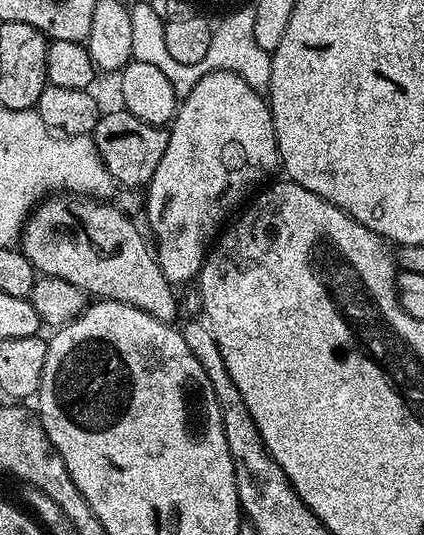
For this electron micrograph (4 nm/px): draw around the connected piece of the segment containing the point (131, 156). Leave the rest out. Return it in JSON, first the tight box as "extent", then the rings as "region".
{"extent":[92,111,170,189],"region":[[[103,111],[99,115],[92,133],[94,145],[115,185],[123,184],[126,188],[145,189],[152,174],[156,174],[156,166],[160,166],[160,158],[164,158],[164,150],[168,150],[170,133],[165,127],[144,122],[131,112],[117,111]]]}

